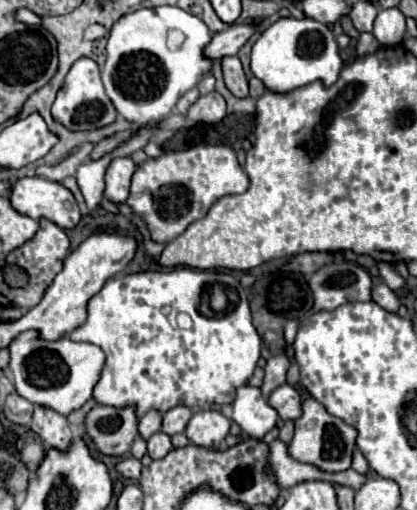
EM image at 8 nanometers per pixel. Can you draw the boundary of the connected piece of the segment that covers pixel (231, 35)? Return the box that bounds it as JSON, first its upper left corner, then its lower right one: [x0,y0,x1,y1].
[204,24,256,60]

